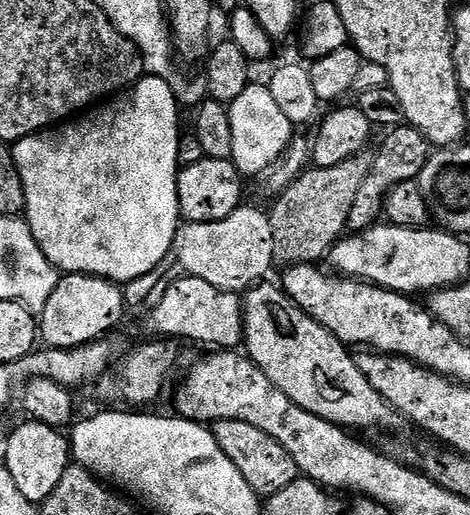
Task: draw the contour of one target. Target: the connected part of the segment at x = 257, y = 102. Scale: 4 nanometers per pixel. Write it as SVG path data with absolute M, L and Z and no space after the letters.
M257 82L249 83L246 90L242 90L242 94L238 94L238 98L234 98L232 104L227 105L230 114L230 130L234 137L234 150L232 151L232 165L240 171L240 175L245 178L251 176L263 177L273 166L280 163L284 157L284 151L292 144L294 135L294 126L290 122L290 118L286 118L286 114L282 114L278 102L274 102L274 94L270 94L270 90L263 84Z

